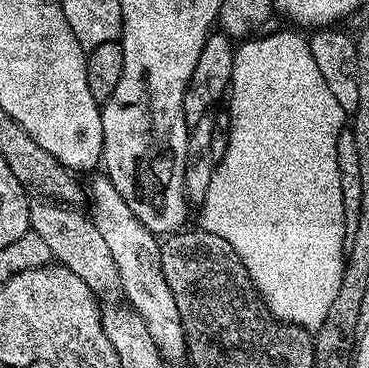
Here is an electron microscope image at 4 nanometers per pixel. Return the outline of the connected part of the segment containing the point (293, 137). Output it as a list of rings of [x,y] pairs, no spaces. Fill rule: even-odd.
[[[286,29],[290,30],[278,30],[275,34],[262,32],[257,36],[247,37],[235,49],[228,91],[228,102],[230,98],[228,146],[222,160],[213,167],[210,175],[206,198],[200,204],[200,210],[202,210],[200,226],[201,229],[215,233],[216,236],[221,236],[223,240],[228,240],[228,244],[232,244],[232,248],[240,256],[244,266],[248,268],[248,274],[254,282],[254,286],[257,287],[258,294],[266,302],[268,309],[274,313],[275,318],[281,319],[282,322],[292,322],[300,328],[316,332],[320,328],[320,324],[324,324],[324,316],[328,316],[328,307],[332,305],[336,292],[340,292],[340,280],[344,276],[344,268],[346,267],[348,239],[346,221],[344,220],[343,196],[340,190],[340,170],[337,167],[336,146],[337,138],[347,125],[348,116],[340,108],[340,103],[333,98],[332,92],[324,80],[324,75],[320,73],[320,68],[316,65],[316,60],[312,60],[312,52],[307,39],[301,38],[298,35],[301,33],[297,29]]]

